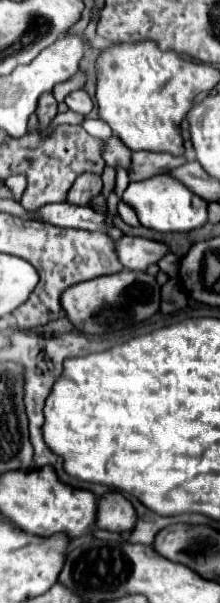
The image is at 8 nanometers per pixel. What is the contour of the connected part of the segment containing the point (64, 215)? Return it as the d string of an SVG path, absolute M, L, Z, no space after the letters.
M49 203L33 211L33 215L43 221L57 227L73 227L73 229L91 229L91 231L103 231L111 235L113 239L119 239L123 235L119 229L107 229L105 227L105 215L95 213L91 207L79 207L71 203Z

